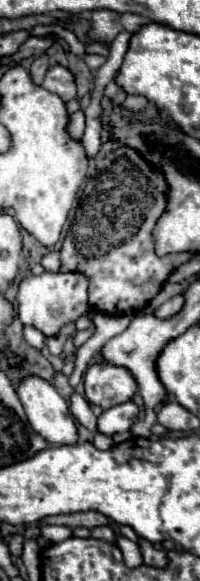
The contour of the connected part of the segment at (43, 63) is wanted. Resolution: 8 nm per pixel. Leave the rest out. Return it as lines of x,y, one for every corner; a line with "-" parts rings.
43,54
43,56
33,60
33,64
31,64
31,78
33,78
35,84
43,82
43,76
45,76
47,68
49,68
49,56
47,54

